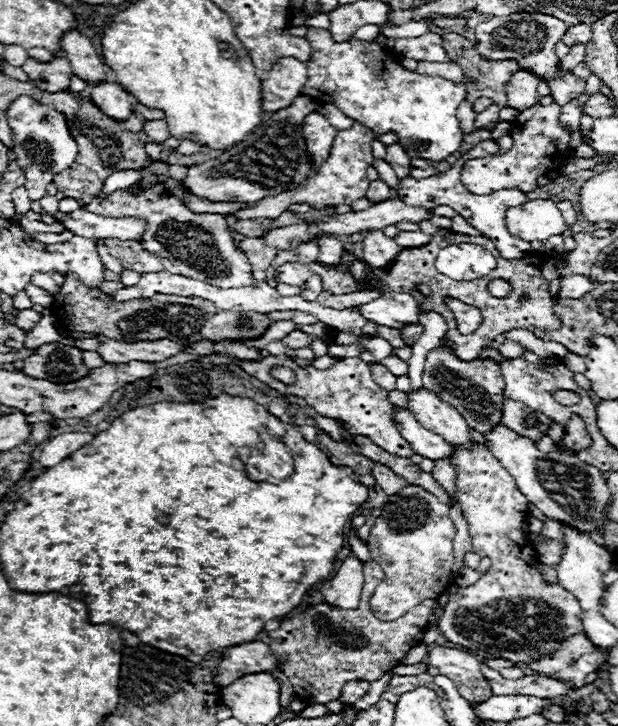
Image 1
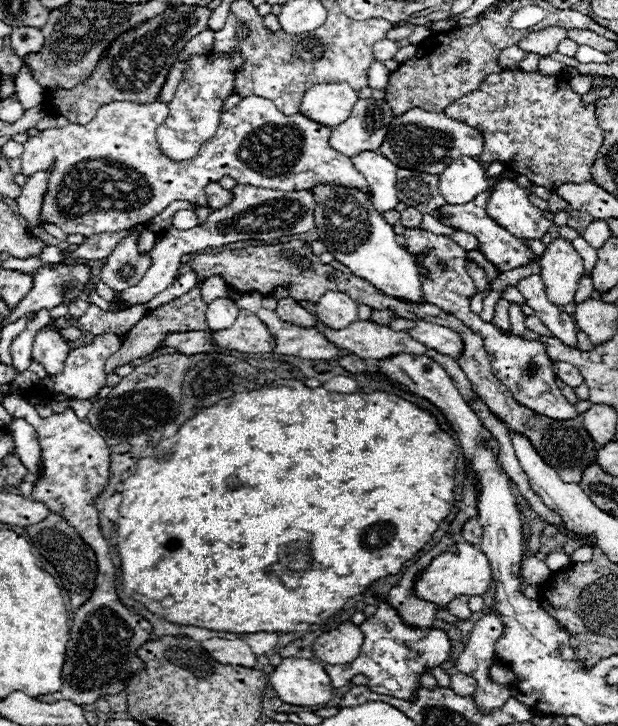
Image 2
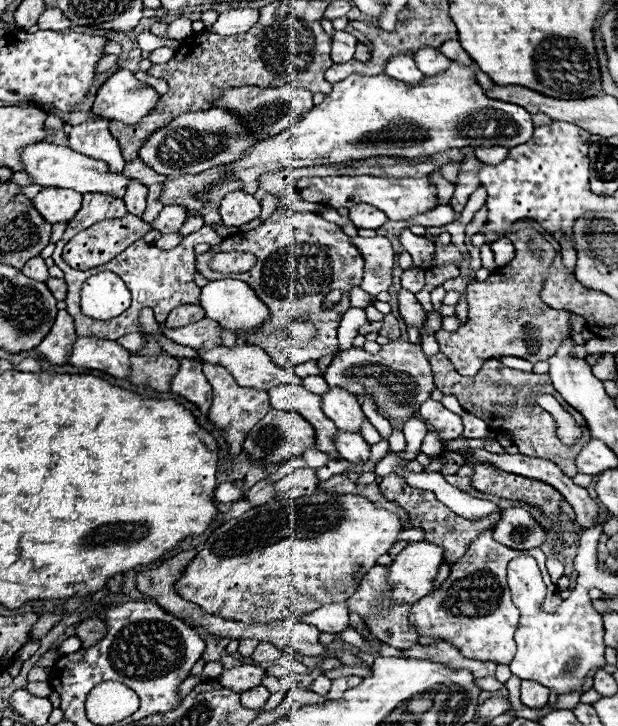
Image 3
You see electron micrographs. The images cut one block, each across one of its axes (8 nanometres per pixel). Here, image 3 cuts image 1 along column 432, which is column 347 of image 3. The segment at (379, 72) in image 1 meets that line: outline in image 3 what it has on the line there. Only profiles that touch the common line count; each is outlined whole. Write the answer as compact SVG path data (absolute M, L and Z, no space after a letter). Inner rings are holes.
M456 62L444 74L426 76L422 84L408 86L386 74L378 76L360 76L350 74L348 78L334 84L334 90L326 100L314 106L296 126L288 128L282 134L256 142L248 148L242 158L226 164L228 172L236 172L236 178L242 182L242 190L254 194L260 184L260 176L266 172L278 172L280 168L304 168L304 166L326 166L340 164L348 160L364 160L368 156L430 156L444 152L448 148L490 148L504 146L514 148L526 144L532 138L534 124L530 114L512 102L490 100L484 96L484 90L474 80L474 68L460 66Z

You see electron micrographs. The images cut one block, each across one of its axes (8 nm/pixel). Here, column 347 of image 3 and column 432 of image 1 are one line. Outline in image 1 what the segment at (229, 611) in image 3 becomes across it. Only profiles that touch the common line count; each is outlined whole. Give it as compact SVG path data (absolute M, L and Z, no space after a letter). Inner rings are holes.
M410 484L388 498L368 536L372 560L384 570L384 580L370 598L370 608L378 620L392 622L422 600L436 600L446 590L454 566L454 534L456 526L448 506L438 502L438 498L424 488Z

